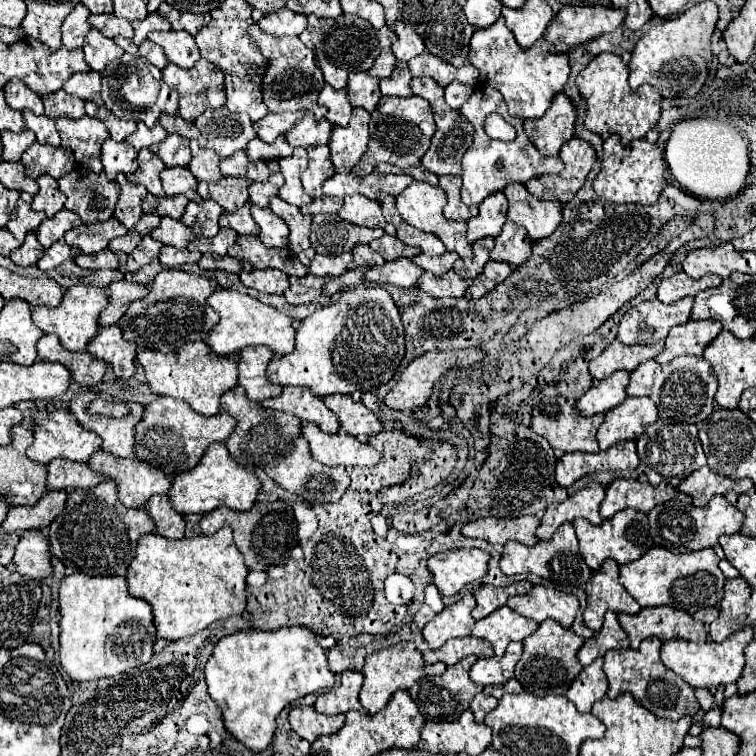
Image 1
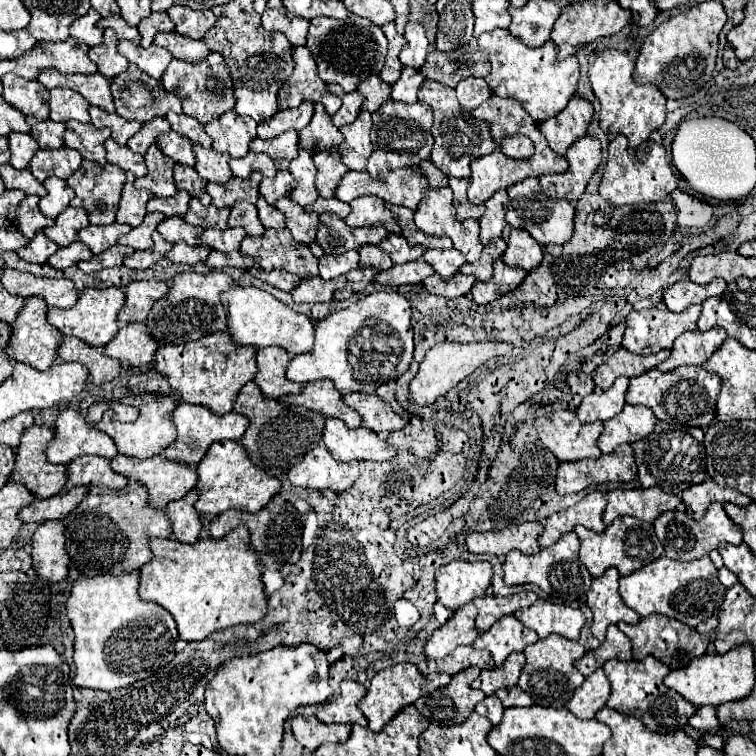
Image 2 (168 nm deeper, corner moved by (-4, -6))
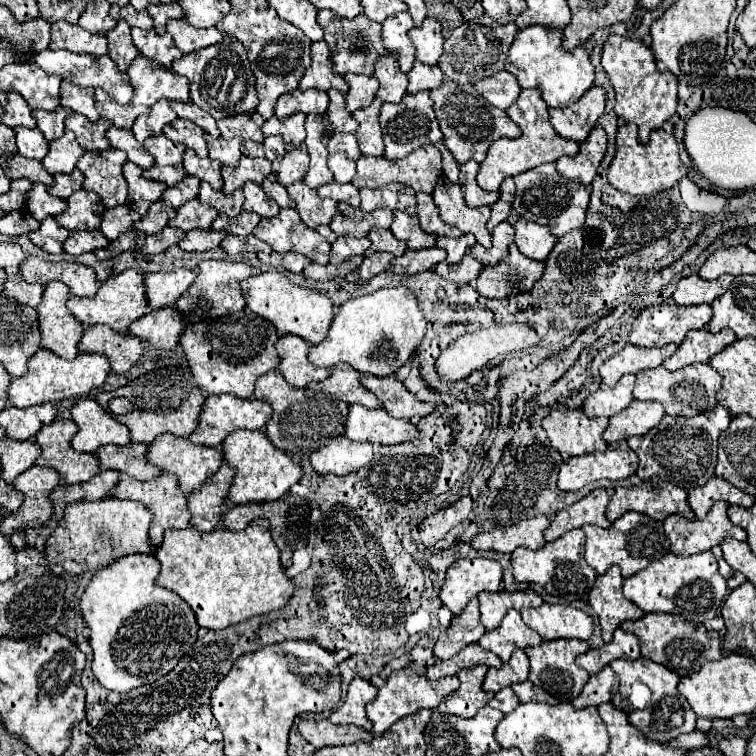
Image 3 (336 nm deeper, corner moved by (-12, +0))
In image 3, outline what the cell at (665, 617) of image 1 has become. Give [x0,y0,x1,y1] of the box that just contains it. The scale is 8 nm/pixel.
[620,612,722,676]

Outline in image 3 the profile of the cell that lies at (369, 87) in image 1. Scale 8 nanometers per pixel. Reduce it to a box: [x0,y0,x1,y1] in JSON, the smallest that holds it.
[374,52,408,104]

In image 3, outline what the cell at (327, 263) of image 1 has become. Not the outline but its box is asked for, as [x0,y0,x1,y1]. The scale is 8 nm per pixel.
[330,236,370,264]

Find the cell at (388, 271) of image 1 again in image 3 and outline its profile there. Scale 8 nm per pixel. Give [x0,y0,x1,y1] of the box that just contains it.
[390,246,446,274]

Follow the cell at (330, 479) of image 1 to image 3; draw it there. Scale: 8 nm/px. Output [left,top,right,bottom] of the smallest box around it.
[310,438,372,476]

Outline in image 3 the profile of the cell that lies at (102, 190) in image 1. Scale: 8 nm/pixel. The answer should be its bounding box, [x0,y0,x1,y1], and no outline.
[78,148,126,208]

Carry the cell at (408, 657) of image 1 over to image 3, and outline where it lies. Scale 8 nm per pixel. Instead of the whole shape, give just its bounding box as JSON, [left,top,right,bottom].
[366,668,460,736]

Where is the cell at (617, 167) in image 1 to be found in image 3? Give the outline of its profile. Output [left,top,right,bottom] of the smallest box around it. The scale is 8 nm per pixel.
[608,124,688,194]

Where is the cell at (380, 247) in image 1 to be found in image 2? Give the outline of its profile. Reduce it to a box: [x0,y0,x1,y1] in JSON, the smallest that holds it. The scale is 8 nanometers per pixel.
[380,234,426,264]

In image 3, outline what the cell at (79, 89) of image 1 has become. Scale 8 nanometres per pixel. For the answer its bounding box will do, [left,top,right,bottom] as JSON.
[32,50,132,104]

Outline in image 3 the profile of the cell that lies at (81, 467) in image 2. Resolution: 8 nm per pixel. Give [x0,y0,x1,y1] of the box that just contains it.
[96,442,162,480]

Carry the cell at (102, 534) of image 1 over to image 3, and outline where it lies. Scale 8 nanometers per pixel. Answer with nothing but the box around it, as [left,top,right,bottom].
[114,472,190,546]

